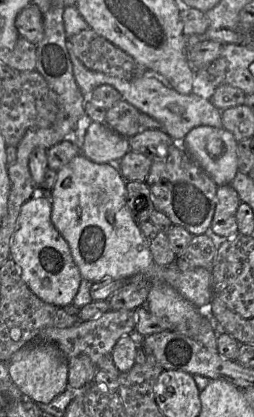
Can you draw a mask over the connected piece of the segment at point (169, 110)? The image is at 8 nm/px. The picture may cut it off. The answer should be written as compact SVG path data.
M67 40L67 50L69 52L69 57L72 63L73 75L75 81L85 97L90 98L90 94L92 93L92 91L96 87L101 86L103 84L113 86L116 90L120 92L123 100L135 106L140 112L146 113L149 116L156 119L157 121L159 121L162 125L162 130L164 130L164 132L166 132L169 136L171 136L174 139L174 142L180 142L183 148L184 146L182 145L182 141L184 140L188 132L193 128L202 125L212 126L216 128L223 127L222 111L218 109L215 105L213 105L212 101L210 100L206 92L193 91L190 94L180 94L175 89L173 89L170 85L168 85L168 83L166 83L163 79L161 79L158 75L152 72L146 72L143 77L138 78L136 80L128 81L118 77L107 75L102 72L89 70L76 56L68 40Z

